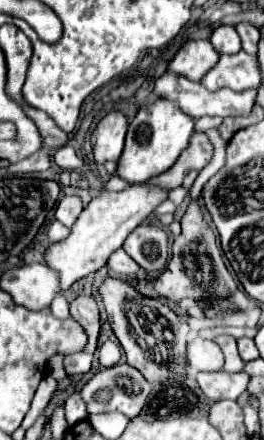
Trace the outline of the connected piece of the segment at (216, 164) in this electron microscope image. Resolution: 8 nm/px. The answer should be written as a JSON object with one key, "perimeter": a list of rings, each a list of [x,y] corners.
{"perimeter":[[[210,129],[210,131],[208,131],[208,137],[212,139],[212,145],[214,145],[214,157],[212,157],[212,161],[200,171],[198,179],[194,181],[194,185],[192,185],[192,189],[190,189],[190,199],[200,197],[202,187],[206,185],[206,181],[208,181],[216,171],[220,171],[220,169],[224,167],[224,163],[226,163],[226,143],[224,143],[222,137],[218,135],[218,131],[216,131],[216,129]]]}

